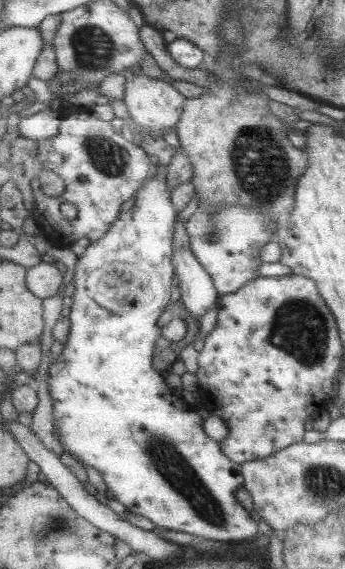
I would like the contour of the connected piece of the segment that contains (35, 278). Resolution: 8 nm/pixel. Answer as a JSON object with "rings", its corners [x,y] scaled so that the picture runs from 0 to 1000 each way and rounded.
{"rings":[[[128,462],[84,471],[81,499],[110,520],[125,525],[171,518],[188,501],[186,482],[162,464]]]}

